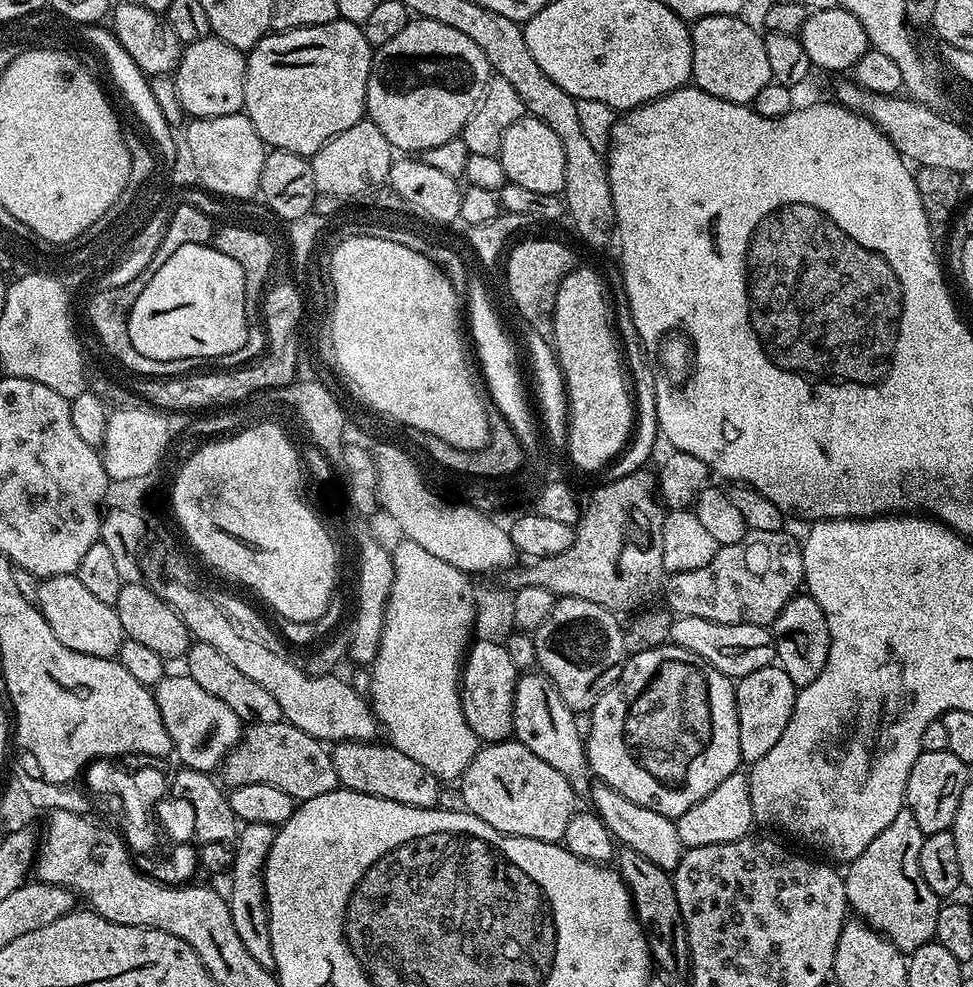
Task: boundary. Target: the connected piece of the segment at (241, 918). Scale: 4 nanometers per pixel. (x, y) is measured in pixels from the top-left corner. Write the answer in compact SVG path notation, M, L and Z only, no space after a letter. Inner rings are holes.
M246 824L239 829L236 837L236 853L230 869L232 881L228 884L228 892L226 891L230 918L234 918L234 930L238 933L238 938L242 938L242 946L246 946L250 958L254 958L254 962L258 962L258 966L269 970L275 969L276 963L274 962L274 946L270 942L270 918L268 917L268 899L264 885L264 867L268 861L270 850L274 846L276 834L277 829L271 824Z

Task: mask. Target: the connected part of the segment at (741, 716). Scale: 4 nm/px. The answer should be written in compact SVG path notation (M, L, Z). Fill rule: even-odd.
M778 666L754 670L754 674L739 677L735 685L740 759L745 765L751 766L778 743L786 726L790 726L790 714L794 714L798 689L794 682L790 682L790 674Z

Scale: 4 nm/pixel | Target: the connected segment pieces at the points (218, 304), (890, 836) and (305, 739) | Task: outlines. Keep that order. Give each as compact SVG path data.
M190 244L179 246L178 252L171 255L170 260L159 265L160 276L155 279L154 286L148 287L148 293L140 296L138 314L133 315L133 341L141 351L148 352L150 358L186 358L188 356L209 356L213 352L232 352L236 344L244 341L244 309L242 306L242 282L239 280L239 268L230 263L231 258L221 252L210 250L207 244Z
M907 810L900 812L898 818L866 846L863 854L847 865L848 872L843 873L849 909L905 954L911 954L935 937L942 903L941 897L926 886L926 878L922 878L920 855L924 837L914 814Z
M283 719L247 725L241 731L240 741L220 765L218 776L229 789L250 786L253 782L266 782L266 786L278 786L278 790L286 790L286 794L298 802L330 794L340 784L331 751L321 741Z

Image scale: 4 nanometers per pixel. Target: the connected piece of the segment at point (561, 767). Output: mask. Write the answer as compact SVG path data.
M539 670L523 673L515 681L512 693L514 694L514 714L512 715L512 730L515 739L519 740L526 750L538 754L542 762L554 766L566 782L577 794L589 791L592 769L588 767L586 740L578 734L576 713L566 702L562 702L562 694L550 682L550 678Z

